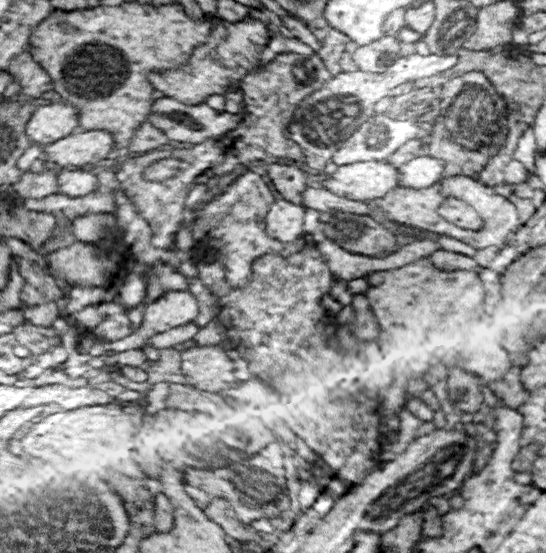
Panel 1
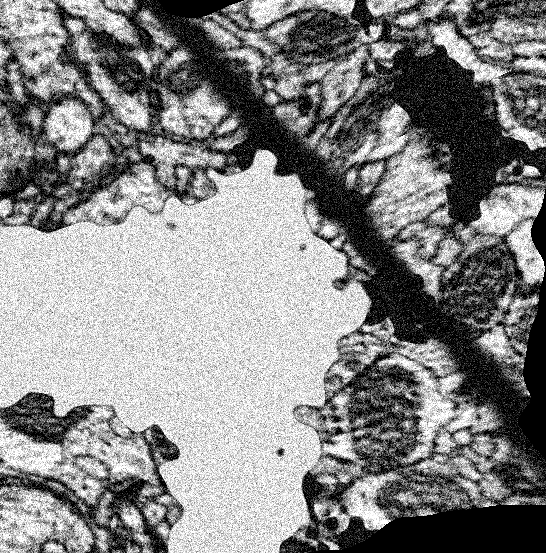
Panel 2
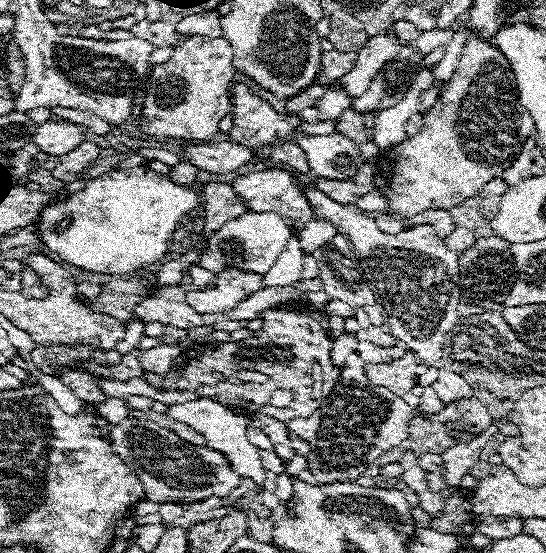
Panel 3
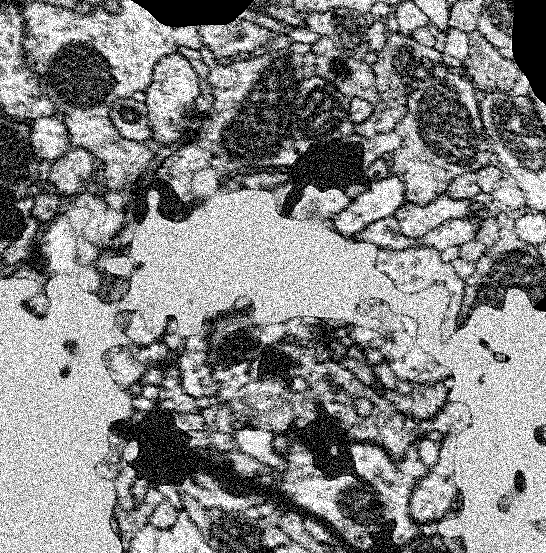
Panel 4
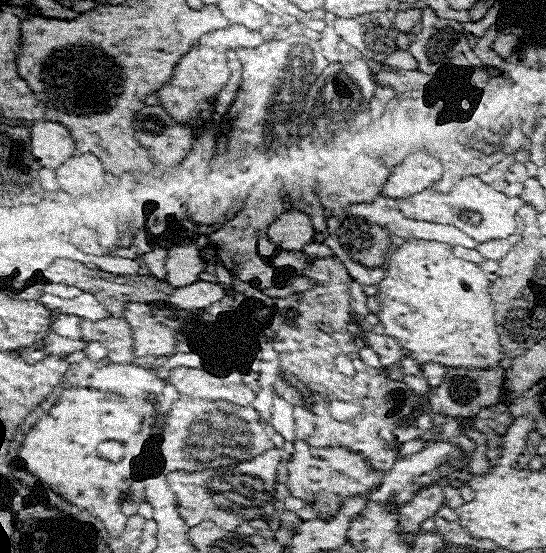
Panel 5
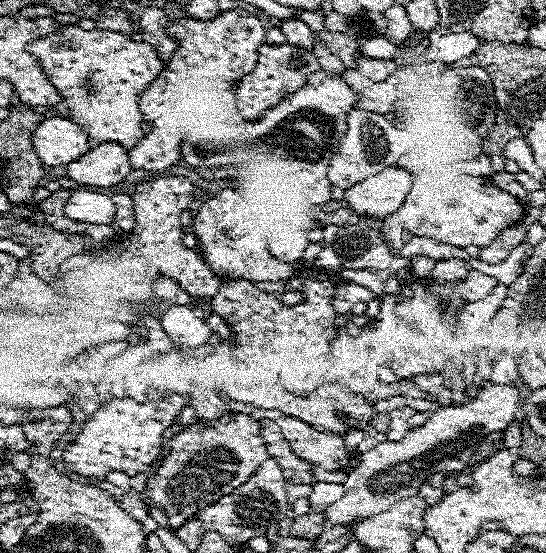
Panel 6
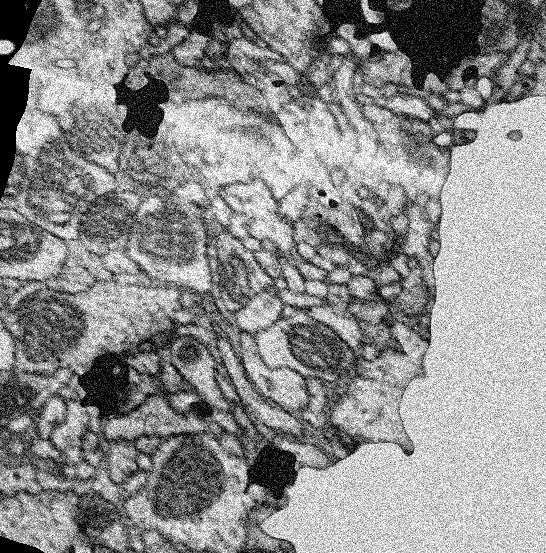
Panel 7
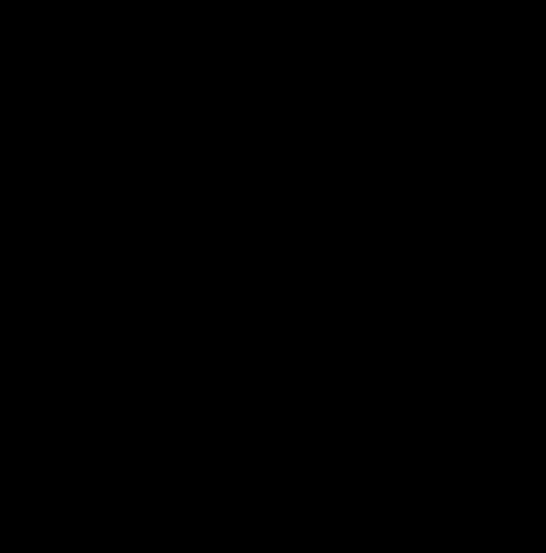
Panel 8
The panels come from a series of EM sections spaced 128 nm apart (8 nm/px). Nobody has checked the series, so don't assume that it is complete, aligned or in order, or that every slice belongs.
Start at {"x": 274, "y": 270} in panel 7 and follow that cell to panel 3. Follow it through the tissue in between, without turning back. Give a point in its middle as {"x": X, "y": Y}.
{"x": 339, "y": 308}

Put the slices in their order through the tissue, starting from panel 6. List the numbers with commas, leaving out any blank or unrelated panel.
6, 1, 5, 4, 2, 3, 7

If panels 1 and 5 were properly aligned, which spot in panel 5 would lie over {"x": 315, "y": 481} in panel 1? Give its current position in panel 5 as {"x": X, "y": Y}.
{"x": 313, "y": 487}

